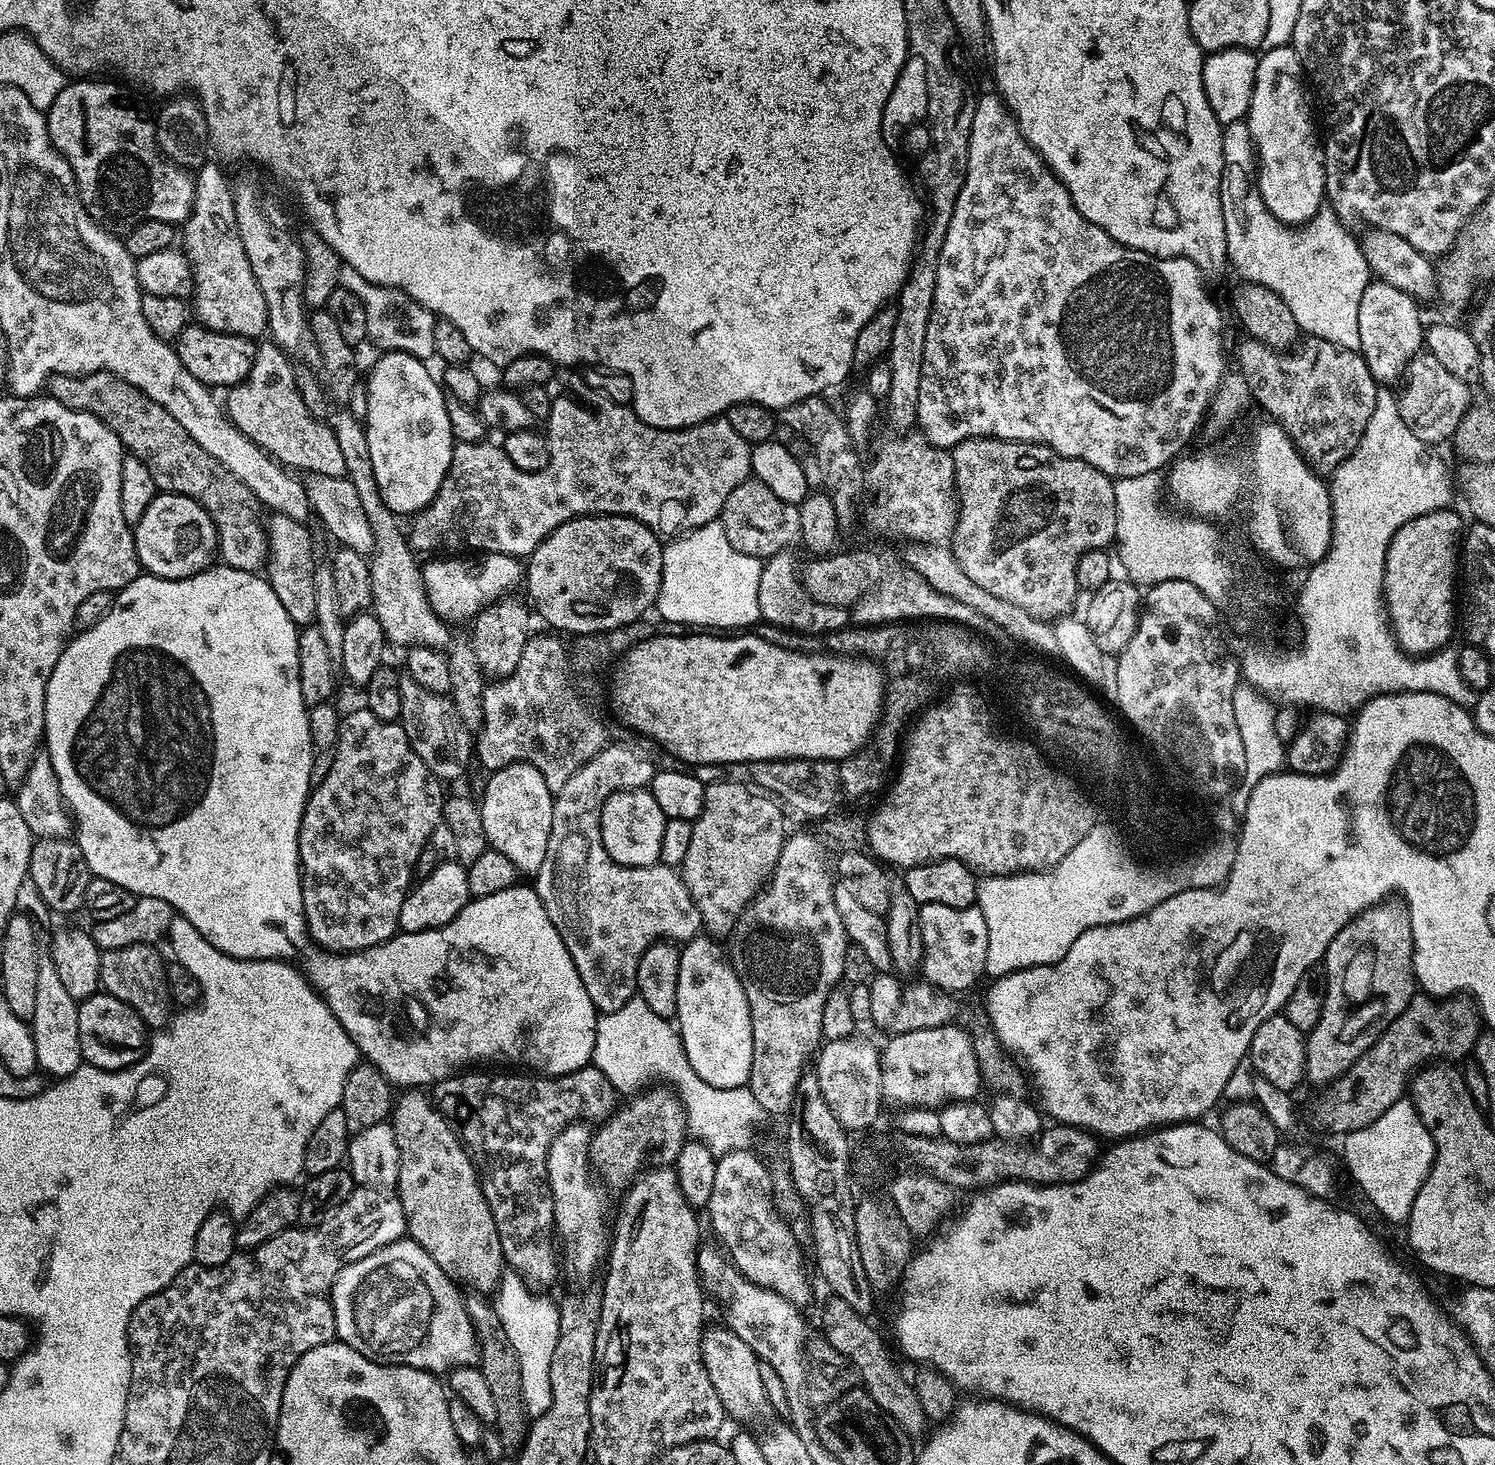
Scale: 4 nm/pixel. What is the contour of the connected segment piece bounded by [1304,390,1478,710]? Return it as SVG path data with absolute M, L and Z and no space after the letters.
M1384 390L1377 391L1374 414L1370 414L1370 422L1366 422L1366 430L1362 434L1358 446L1352 451L1350 458L1346 458L1346 462L1342 462L1330 473L1328 493L1332 499L1332 520L1344 520L1344 652L1332 652L1332 680L1304 680L1304 688L1308 688L1308 692L1336 692L1336 696L1340 696L1340 700L1348 700L1348 704L1354 705L1356 709L1359 709L1365 700L1374 696L1384 696L1387 692L1429 692L1430 694L1438 694L1442 698L1450 698L1450 702L1472 710L1475 709L1478 692L1462 678L1457 649L1455 647L1452 649L1452 646L1445 646L1440 651L1429 652L1425 656L1414 656L1405 652L1396 640L1396 633L1392 630L1392 622L1388 619L1388 606L1384 603L1384 563L1390 542L1398 534L1400 528L1406 526L1411 520L1427 512L1437 512L1449 507L1453 503L1451 501L1452 492L1454 496L1454 480L1453 477L1452 480L1448 477L1447 466L1432 453L1435 451L1429 445L1423 444L1418 438L1414 438L1410 426L1406 426L1406 422L1402 422L1396 401L1397 397L1393 393L1391 396Z

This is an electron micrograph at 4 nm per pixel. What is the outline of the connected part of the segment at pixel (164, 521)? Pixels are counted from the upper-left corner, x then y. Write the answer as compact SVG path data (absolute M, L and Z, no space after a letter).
M160 492L146 506L146 514L134 525L136 557L147 575L161 576L163 580L181 580L213 567L218 556L216 527L189 496L175 496L172 492Z

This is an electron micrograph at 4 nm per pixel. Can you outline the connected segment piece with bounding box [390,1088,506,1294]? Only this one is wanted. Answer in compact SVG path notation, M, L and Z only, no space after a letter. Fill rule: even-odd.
M420 1088L401 1091L395 1097L390 1117L400 1155L400 1169L394 1188L402 1202L407 1235L416 1240L418 1246L422 1246L422 1250L426 1250L449 1276L473 1284L477 1293L495 1293L505 1279L506 1261L490 1206L480 1189L480 1177L455 1127L436 1107L433 1097L424 1092L427 1091Z

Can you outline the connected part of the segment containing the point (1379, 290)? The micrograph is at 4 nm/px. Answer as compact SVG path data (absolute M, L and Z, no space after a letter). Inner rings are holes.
M1373 279L1358 302L1358 322L1354 326L1358 351L1370 374L1378 382L1394 380L1405 373L1407 364L1424 348L1425 321L1420 321L1421 305L1410 294Z

